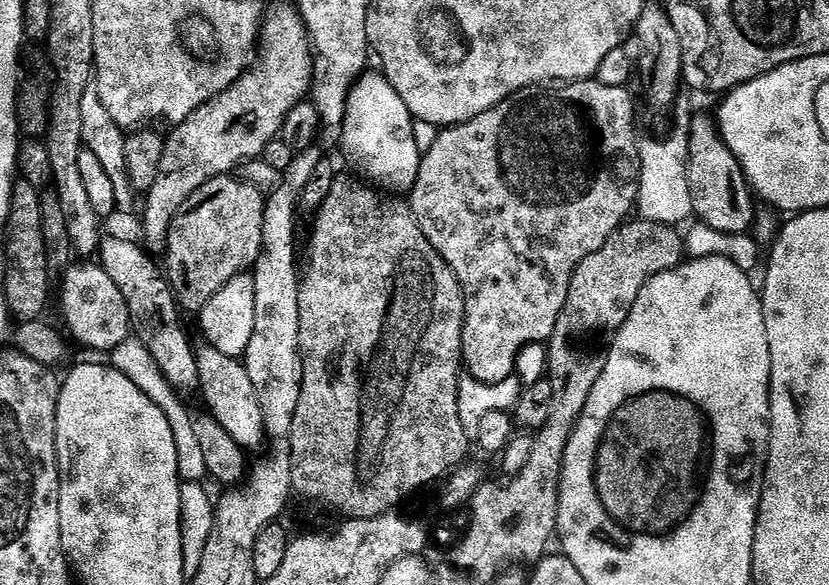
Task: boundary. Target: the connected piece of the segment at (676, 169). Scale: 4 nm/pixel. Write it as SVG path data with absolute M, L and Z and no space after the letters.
M680 113L676 128L664 142L654 142L643 149L640 160L640 184L637 196L639 215L659 224L680 225L693 215L691 185L689 184L689 134L693 115Z

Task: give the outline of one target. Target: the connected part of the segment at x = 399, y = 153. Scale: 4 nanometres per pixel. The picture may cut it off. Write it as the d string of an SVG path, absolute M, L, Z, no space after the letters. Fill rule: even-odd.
M365 71L357 80L356 84L349 92L348 104L345 106L345 120L343 131L338 136L338 141L344 147L343 159L356 160L356 164L364 164L368 168L368 177L376 176L375 187L381 188L388 184L385 192L389 194L408 194L411 193L414 182L418 178L420 169L420 158L422 153L415 142L415 123L398 90L390 86L390 82L384 77L383 71Z

